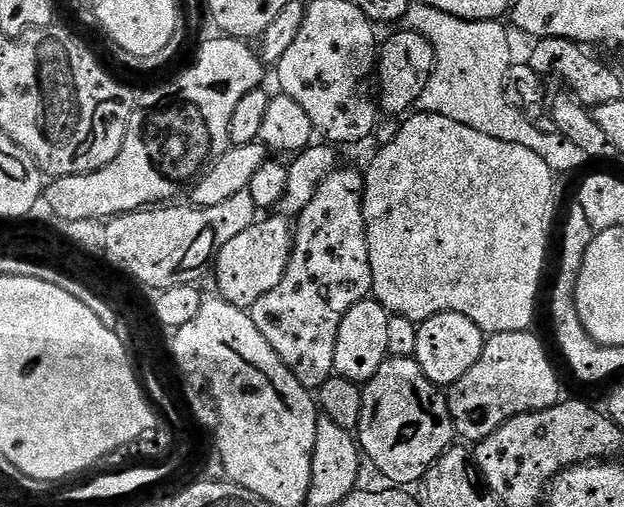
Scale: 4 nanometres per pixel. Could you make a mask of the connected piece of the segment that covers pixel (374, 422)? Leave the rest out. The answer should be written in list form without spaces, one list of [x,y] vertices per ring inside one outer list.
[[[389,357],[378,371],[363,386],[362,419],[358,440],[363,456],[376,464],[376,469],[385,477],[385,482],[396,487],[412,487],[423,482],[426,471],[454,443],[456,425],[452,422],[445,390],[430,383],[416,360],[410,357]]]

